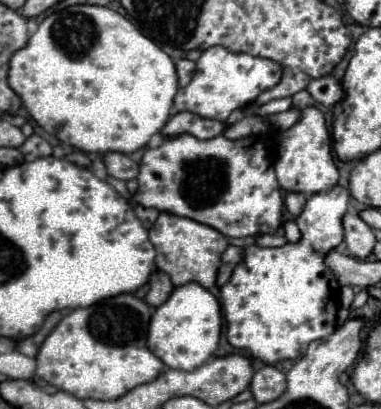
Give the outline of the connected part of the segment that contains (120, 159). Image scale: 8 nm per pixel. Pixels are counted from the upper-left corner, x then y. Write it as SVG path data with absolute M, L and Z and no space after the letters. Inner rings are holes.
M106 153L102 157L102 161L108 169L108 175L112 175L116 179L128 181L128 179L134 179L138 175L138 165L124 153Z

